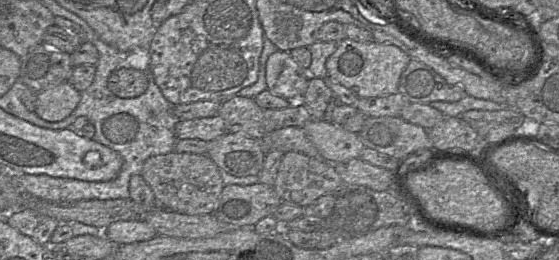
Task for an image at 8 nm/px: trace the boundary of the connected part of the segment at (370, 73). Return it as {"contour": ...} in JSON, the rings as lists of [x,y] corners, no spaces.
{"contour":[[[344,38],[326,60],[328,76],[349,89],[358,98],[386,96],[398,92],[400,77],[411,57],[399,47],[376,41],[359,42]]]}

